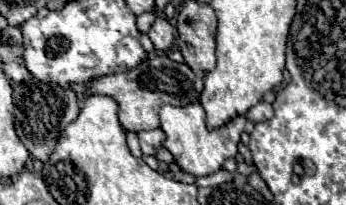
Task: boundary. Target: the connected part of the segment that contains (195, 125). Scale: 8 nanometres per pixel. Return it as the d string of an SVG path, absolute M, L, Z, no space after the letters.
M199 102L189 104L189 106L181 106L181 108L163 106L159 116L161 116L161 130L165 132L165 144L163 146L173 154L175 164L183 172L187 172L195 178L211 176L211 174L221 170L221 166L227 158L237 156L239 136L245 130L245 118L243 116L231 120L229 124L225 124L225 126L213 130L213 132L209 132L205 128L205 112L203 112Z

